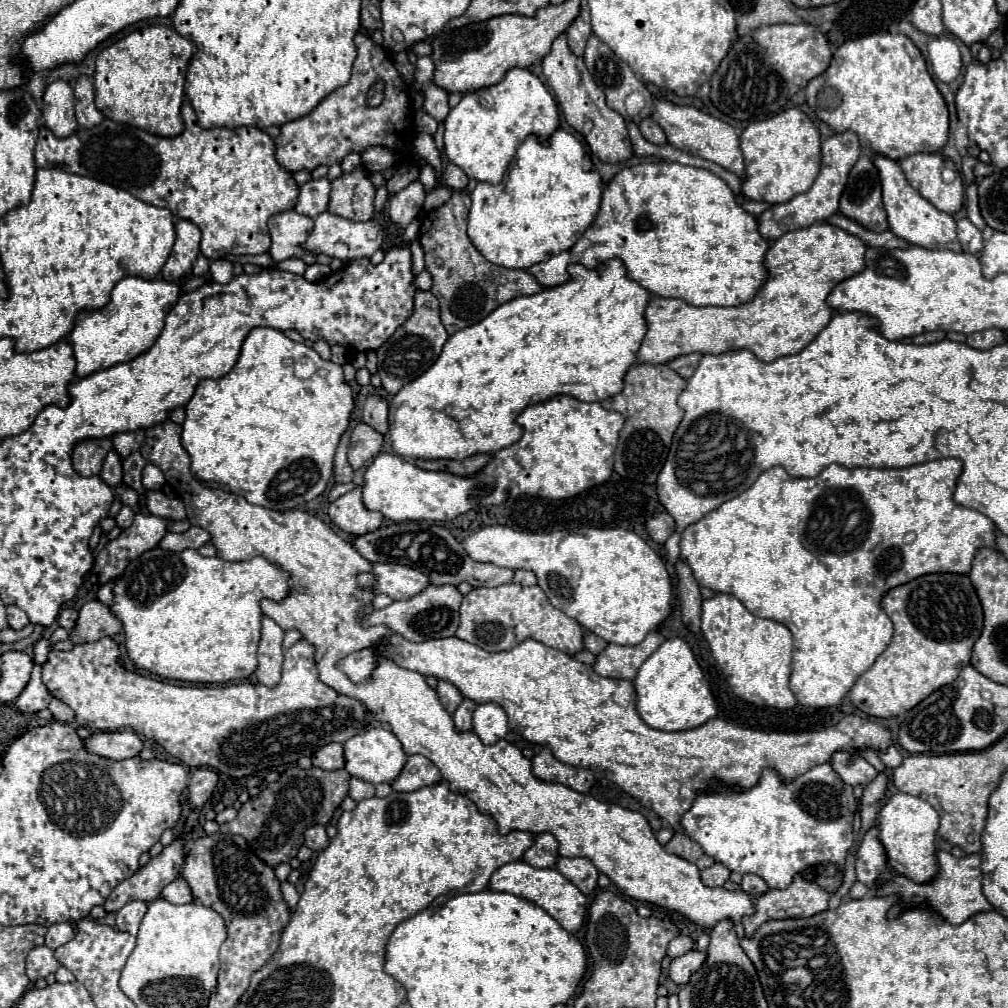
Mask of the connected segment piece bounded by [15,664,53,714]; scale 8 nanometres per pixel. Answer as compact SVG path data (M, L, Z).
M35 664L33 672L31 672L31 680L25 686L25 690L21 692L21 696L15 700L15 704L21 712L37 714L39 710L47 708L51 700L53 700L53 694L47 690L47 686L41 680L41 666Z

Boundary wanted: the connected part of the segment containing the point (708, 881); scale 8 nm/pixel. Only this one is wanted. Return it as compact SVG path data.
M713 864L701 872L701 880L705 886L723 886L729 880L731 870L725 864Z

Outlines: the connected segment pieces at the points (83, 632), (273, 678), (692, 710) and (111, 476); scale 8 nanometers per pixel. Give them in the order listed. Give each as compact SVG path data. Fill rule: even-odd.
M91 600L79 610L79 618L71 632L71 640L73 644L97 642L105 636L119 634L121 628L121 622L109 612L105 604L101 604L99 600Z
M263 616L261 618L261 642L259 642L259 650L257 650L257 660L259 666L255 670L257 680L265 686L273 686L277 684L277 680L281 678L281 664L283 664L283 628L273 622L271 618Z
M681 638L665 640L651 658L643 662L633 678L633 688L637 692L637 714L651 728L667 732L689 730L717 716L718 708L710 684L705 680L689 644Z
M115 450L109 452L109 456L105 458L103 470L99 474L99 478L109 486L109 488L117 488L121 484L121 458Z

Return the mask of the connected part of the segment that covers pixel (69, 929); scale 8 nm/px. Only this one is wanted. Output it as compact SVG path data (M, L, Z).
M61 922L61 924L53 924L47 929L45 935L45 945L55 950L63 944L67 944L71 938L75 936L75 928L69 922Z

